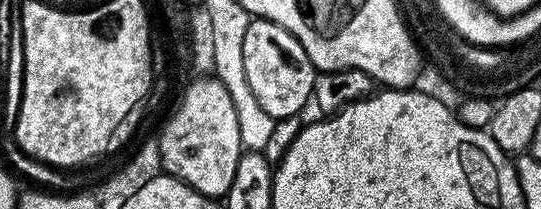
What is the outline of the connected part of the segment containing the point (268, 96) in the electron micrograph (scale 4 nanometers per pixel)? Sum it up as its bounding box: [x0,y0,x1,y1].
[245,18,317,121]

